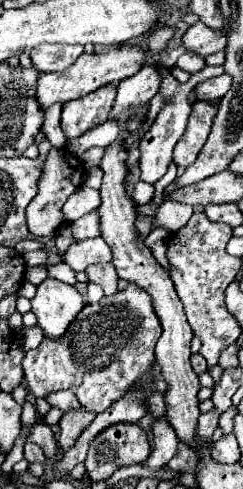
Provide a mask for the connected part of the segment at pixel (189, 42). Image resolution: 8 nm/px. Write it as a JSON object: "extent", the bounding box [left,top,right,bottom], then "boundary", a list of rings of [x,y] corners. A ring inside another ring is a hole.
{"extent":[181,22,225,56],"boundary":[[[197,22],[195,26],[191,26],[185,36],[181,38],[183,46],[187,52],[193,52],[197,56],[209,56],[215,52],[221,52],[225,48],[225,34],[219,34],[211,28],[207,28],[203,22]]]}

